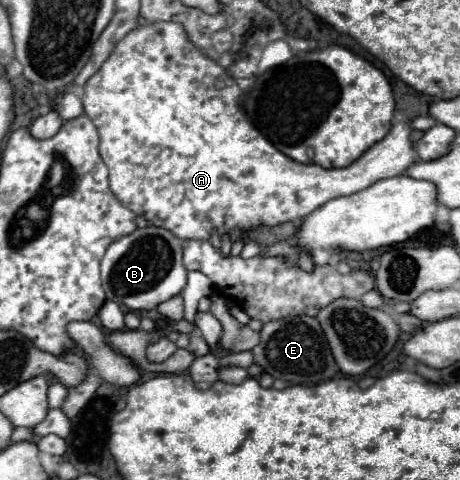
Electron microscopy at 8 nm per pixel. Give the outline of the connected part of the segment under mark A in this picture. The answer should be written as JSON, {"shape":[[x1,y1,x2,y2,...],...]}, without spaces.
{"shape":[[156,22,156,24,148,24,148,26,138,26,134,28,130,34,126,34,114,48,114,52,110,54,110,58,102,64,102,68,86,82,84,92,82,92,82,104,84,104,84,114,94,122,94,126,98,128,98,136,100,136,100,156,104,160,104,164,110,170,110,190,116,194,116,198,120,202,124,202,134,214,144,216,148,222,152,222,154,226,164,226,166,230,172,230,172,234,176,234,176,238,180,240,208,240,212,230,216,230,220,236,230,234,232,230,250,230,256,226,278,226,284,222,292,222,298,218,308,216,312,210,320,208,322,204,326,204,332,198,338,196,350,196,356,194,368,186,372,186,378,180,384,178,392,178,398,174,404,174,404,170,414,164,416,152,412,148,412,140,410,140,410,126,408,122,398,122,392,126,392,130,388,132,386,138,382,138,380,142,376,142,374,146,370,146,356,162,352,162,346,168,322,168,318,164,300,164,288,156,284,156,280,150,276,150,248,120,248,116,244,114,242,108,244,102,244,92,236,86,236,82,226,74,224,68,220,68,216,62,212,62,210,58,202,56,202,52,190,44,186,40,186,32,182,30,180,24,176,22]]}

